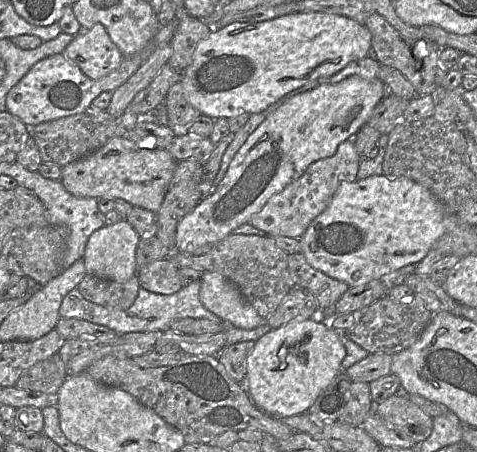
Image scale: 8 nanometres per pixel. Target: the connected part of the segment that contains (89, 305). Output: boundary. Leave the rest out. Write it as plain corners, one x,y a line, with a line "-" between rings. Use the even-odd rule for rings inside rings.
197,280
171,295
150,292
142,287
131,307
126,310
104,307
86,300
78,287
72,289
62,300
59,308
61,318
77,318
106,326
118,334
167,330
176,319
194,318
220,321
214,313
206,309
200,301
201,281

